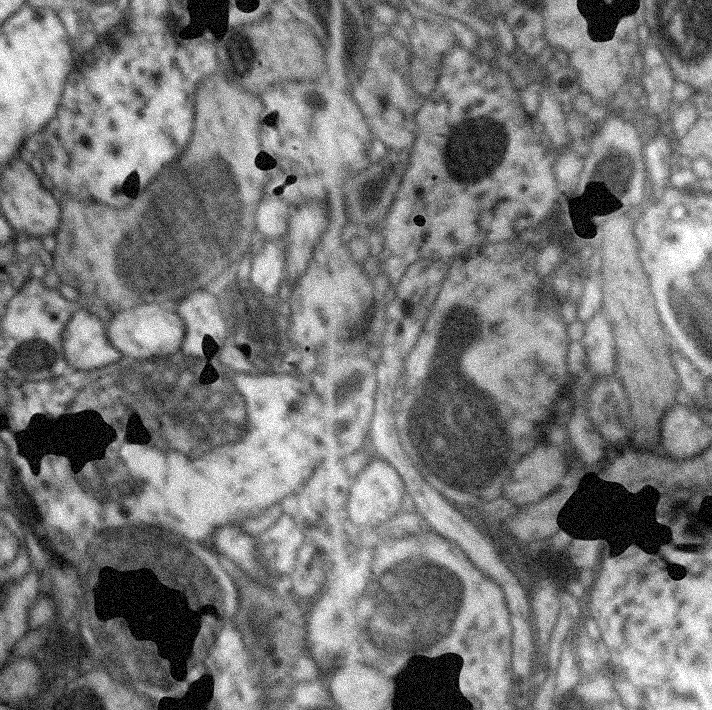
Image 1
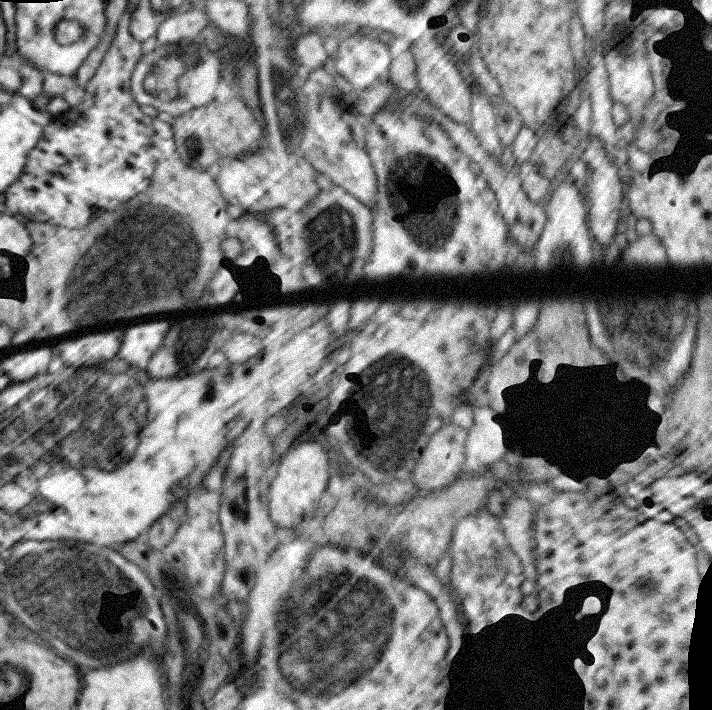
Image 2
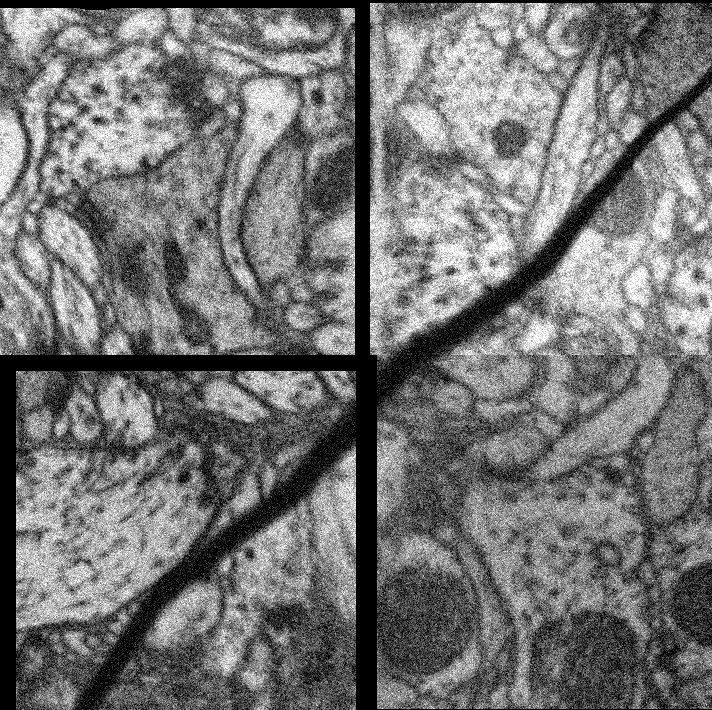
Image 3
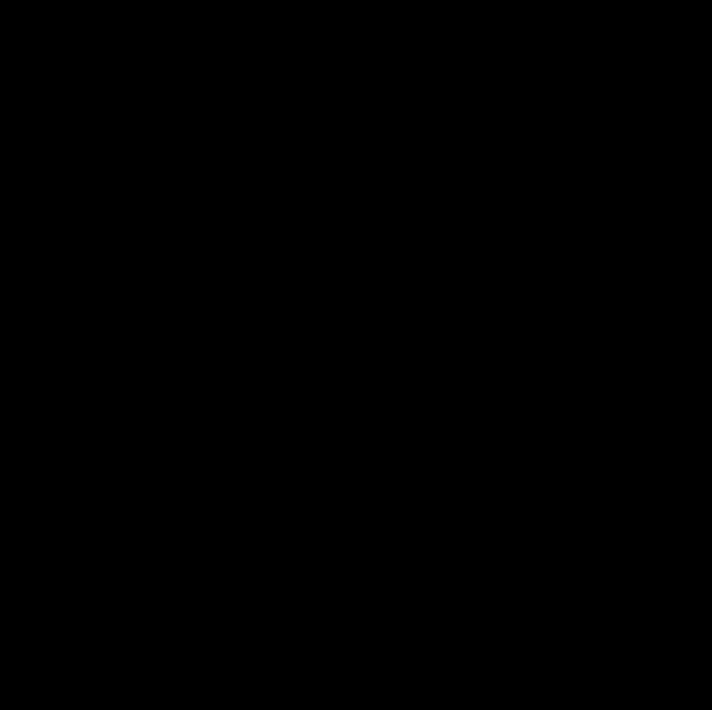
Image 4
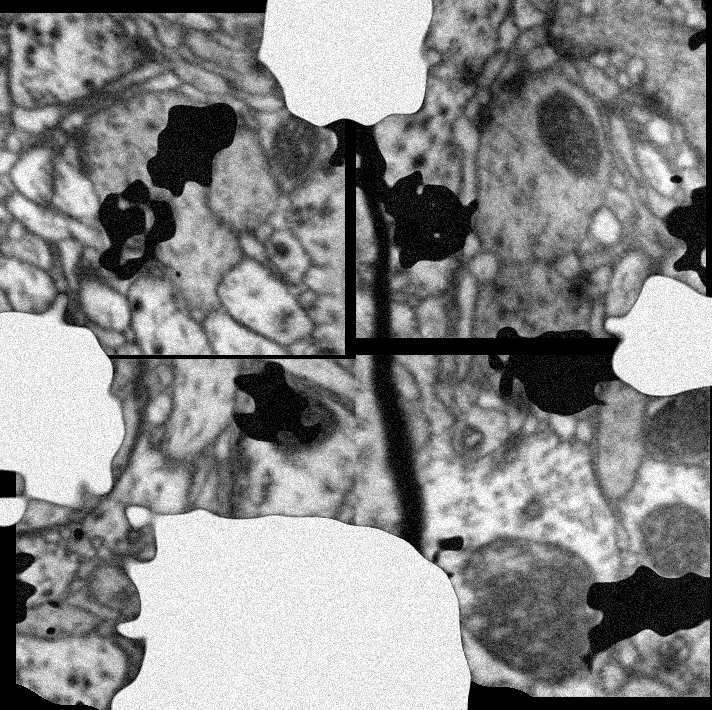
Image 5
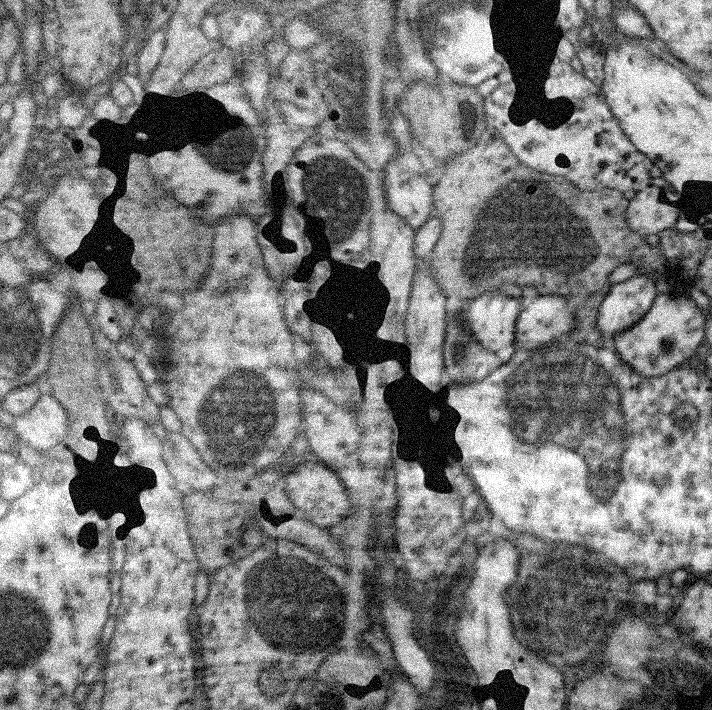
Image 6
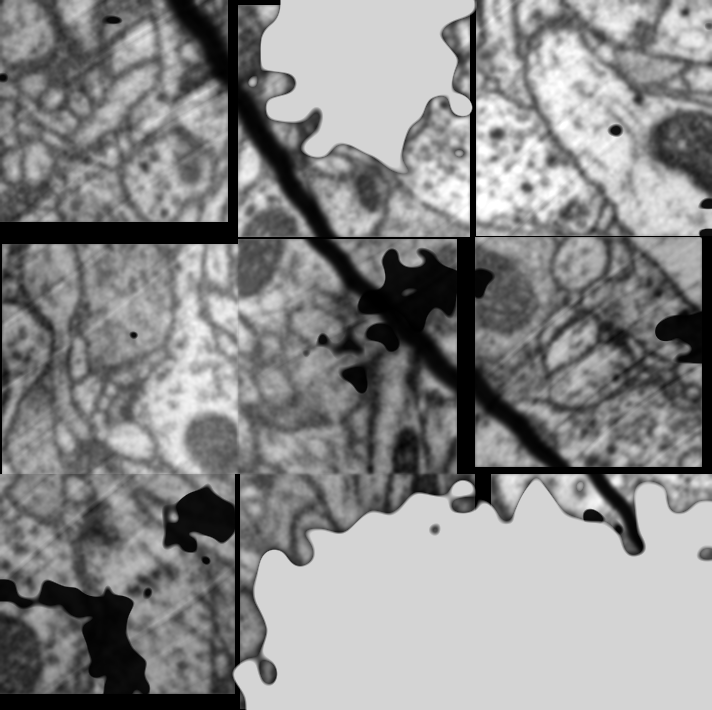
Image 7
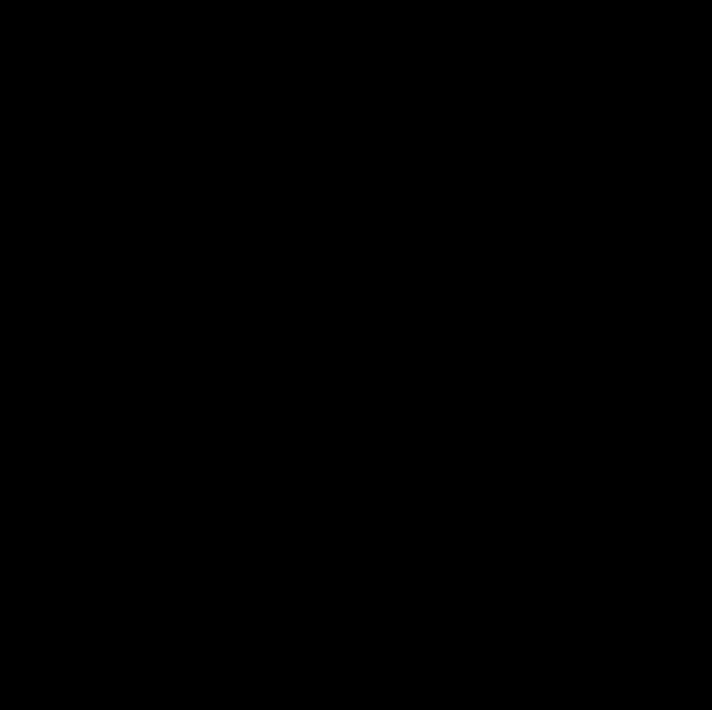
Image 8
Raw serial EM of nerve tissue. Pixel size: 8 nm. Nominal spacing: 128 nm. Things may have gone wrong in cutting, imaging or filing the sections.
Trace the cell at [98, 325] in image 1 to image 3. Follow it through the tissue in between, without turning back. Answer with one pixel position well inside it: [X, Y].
[76, 312]

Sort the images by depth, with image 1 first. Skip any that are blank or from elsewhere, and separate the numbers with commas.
1, 2, 6, 7, 3, 5

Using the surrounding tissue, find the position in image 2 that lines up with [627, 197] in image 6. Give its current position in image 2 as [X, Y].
[32, 228]

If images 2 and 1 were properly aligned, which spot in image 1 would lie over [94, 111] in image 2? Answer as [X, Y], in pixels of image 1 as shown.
[132, 29]

